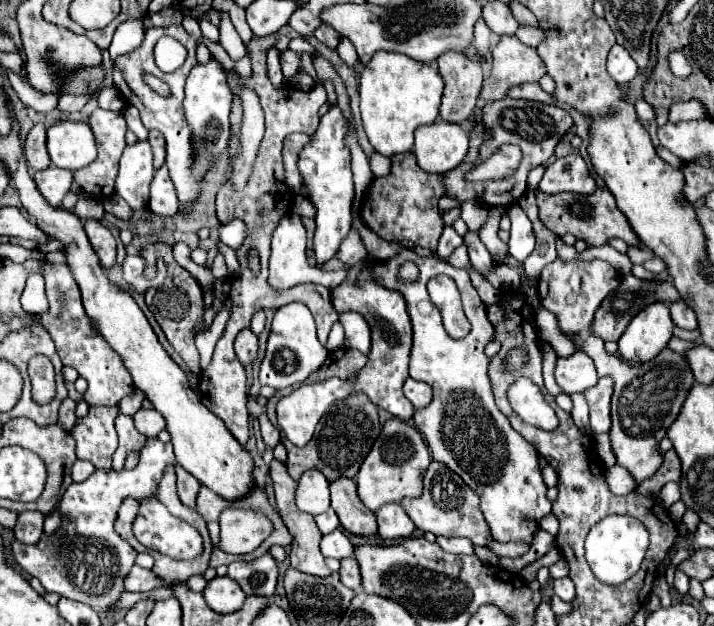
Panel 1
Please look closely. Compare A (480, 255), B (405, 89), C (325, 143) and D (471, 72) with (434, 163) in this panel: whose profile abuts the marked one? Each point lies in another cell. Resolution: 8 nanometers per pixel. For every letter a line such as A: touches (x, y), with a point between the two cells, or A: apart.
A: apart
B: touches (417, 127)
C: apart
D: touches (449, 121)

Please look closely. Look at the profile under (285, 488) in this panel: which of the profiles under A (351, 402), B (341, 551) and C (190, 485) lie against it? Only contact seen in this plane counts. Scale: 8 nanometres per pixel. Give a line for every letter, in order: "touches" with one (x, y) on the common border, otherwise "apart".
A: touches (289, 473)
B: touches (319, 546)
C: apart

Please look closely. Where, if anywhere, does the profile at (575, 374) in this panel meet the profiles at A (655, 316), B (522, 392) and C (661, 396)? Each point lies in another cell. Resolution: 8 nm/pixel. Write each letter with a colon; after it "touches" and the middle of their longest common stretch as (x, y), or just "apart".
A: apart
B: apart
C: touches (591, 358)

